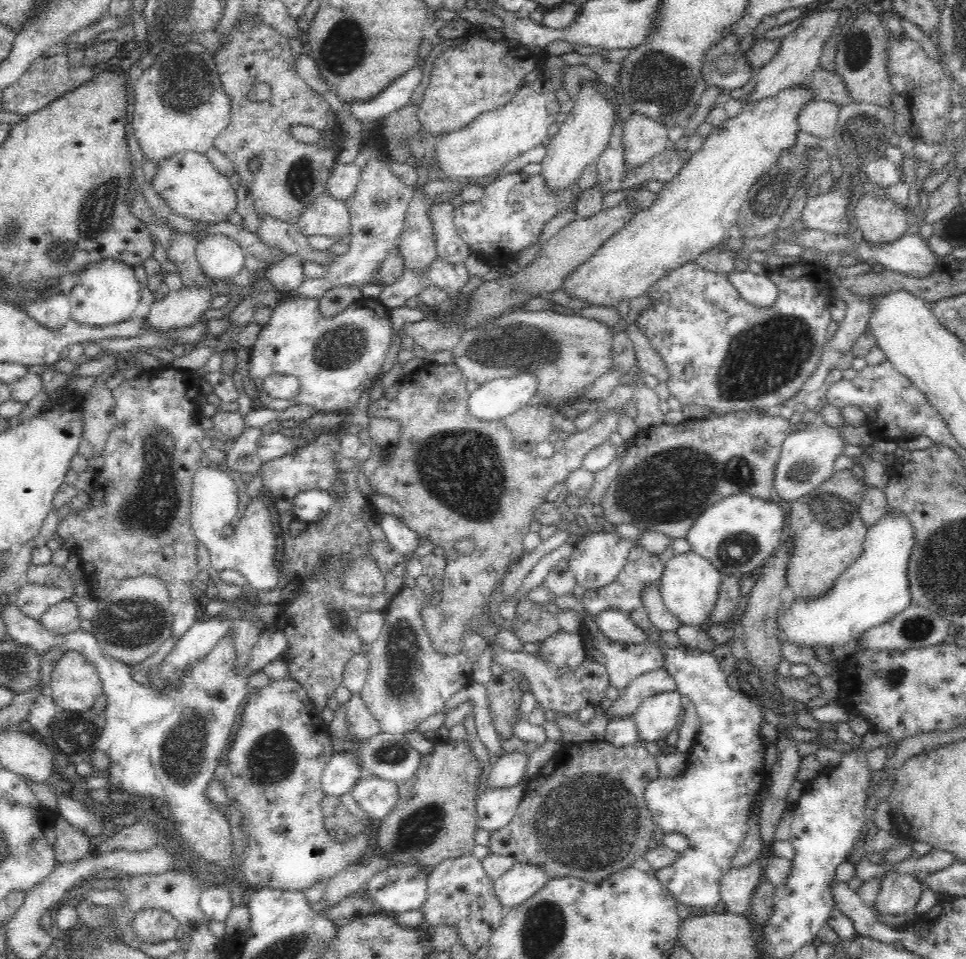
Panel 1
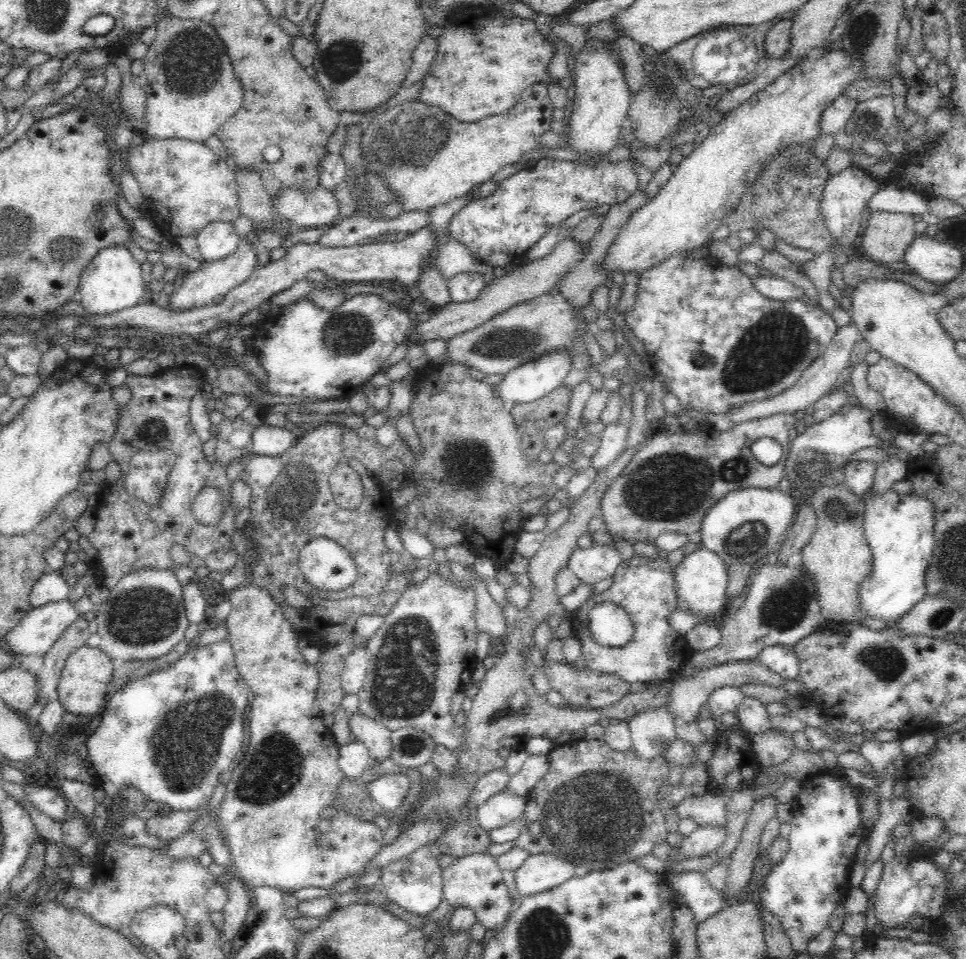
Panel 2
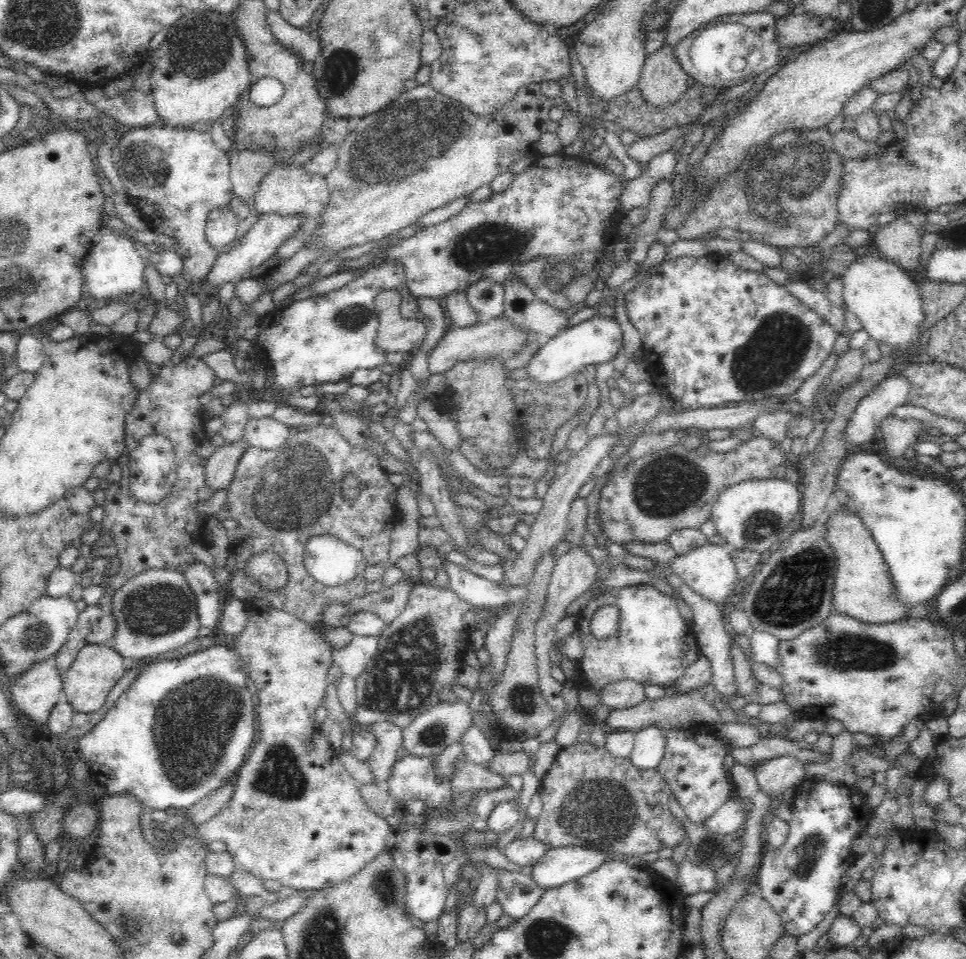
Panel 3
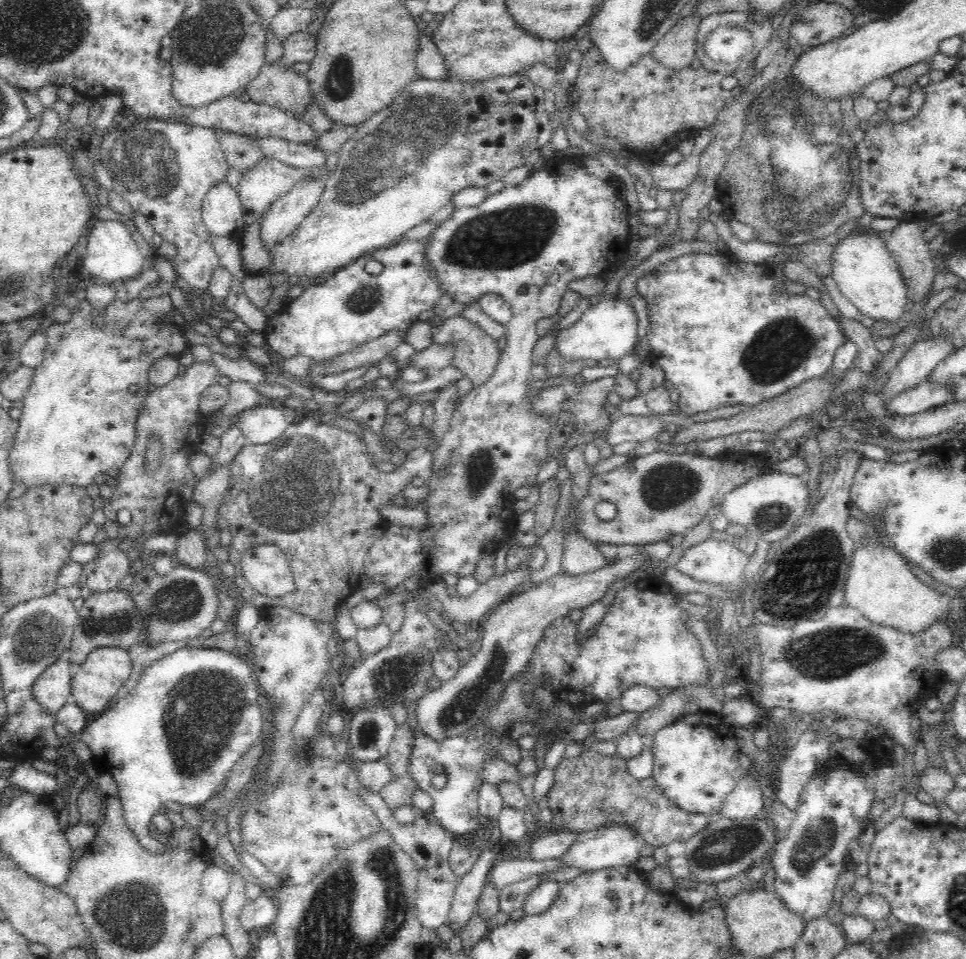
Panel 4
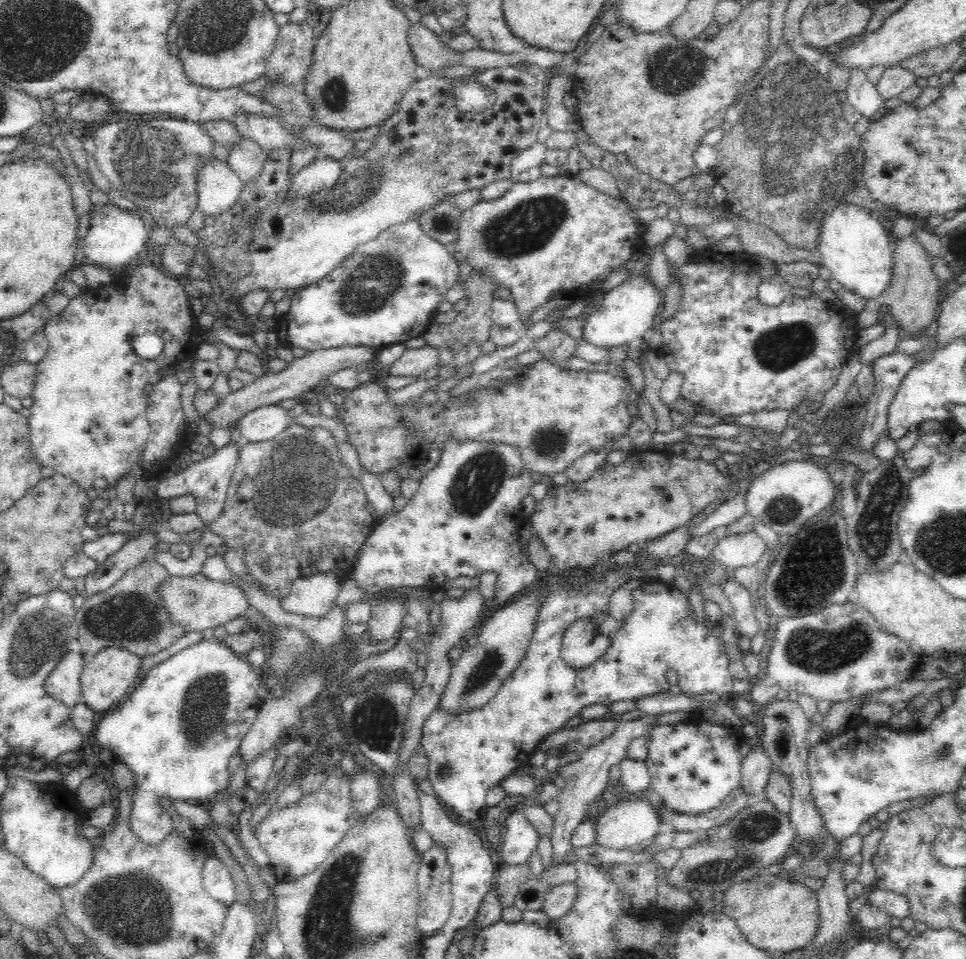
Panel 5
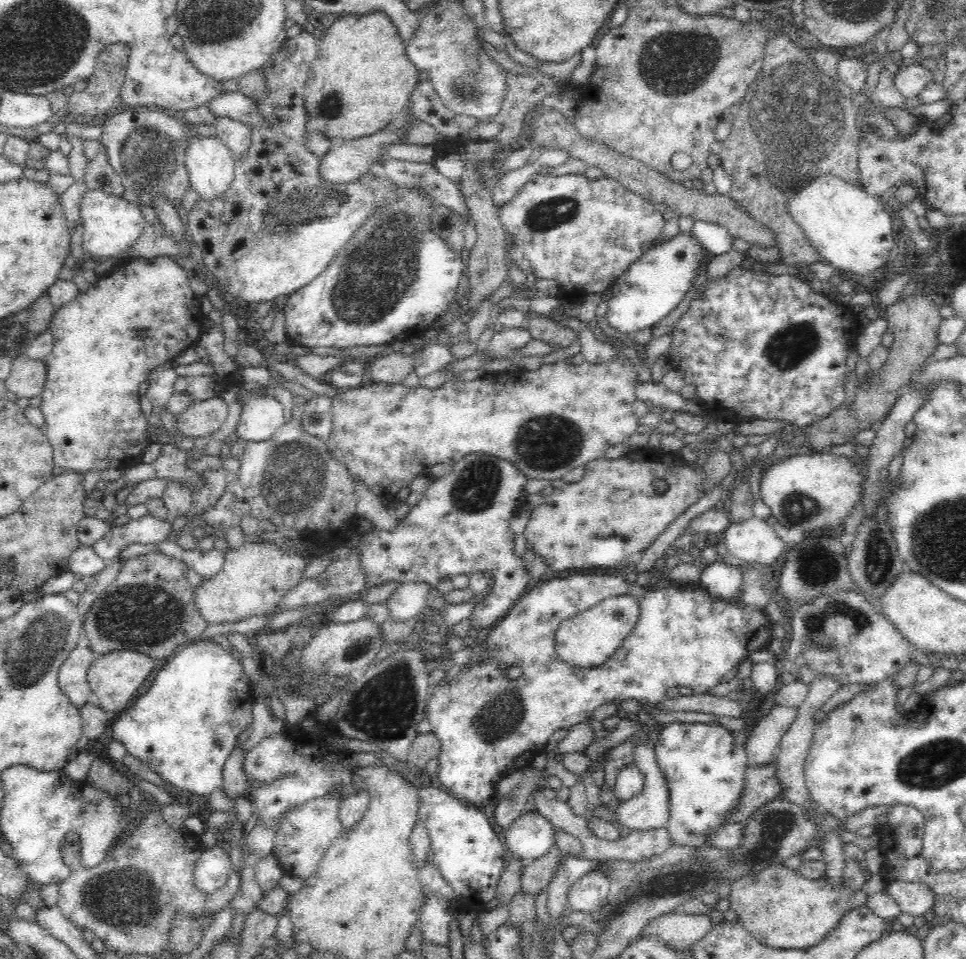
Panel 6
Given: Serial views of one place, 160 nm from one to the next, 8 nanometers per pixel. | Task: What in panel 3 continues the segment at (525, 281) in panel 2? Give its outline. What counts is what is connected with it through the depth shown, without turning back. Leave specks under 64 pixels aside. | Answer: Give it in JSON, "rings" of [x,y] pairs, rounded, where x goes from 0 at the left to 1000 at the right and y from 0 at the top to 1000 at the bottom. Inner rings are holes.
{"rings":[[[393,304],[387,313],[392,338],[387,359],[400,368],[431,365],[444,343],[442,334],[416,332],[414,318],[414,309],[407,306]]]}

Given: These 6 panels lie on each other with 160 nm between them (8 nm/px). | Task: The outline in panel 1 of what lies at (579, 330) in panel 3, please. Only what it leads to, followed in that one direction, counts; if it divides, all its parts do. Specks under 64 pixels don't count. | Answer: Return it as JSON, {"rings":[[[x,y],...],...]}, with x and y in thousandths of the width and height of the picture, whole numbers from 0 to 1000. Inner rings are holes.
{"rings":[[[551,390],[513,394],[484,413],[484,431],[497,439],[517,439],[545,424],[558,403]]]}

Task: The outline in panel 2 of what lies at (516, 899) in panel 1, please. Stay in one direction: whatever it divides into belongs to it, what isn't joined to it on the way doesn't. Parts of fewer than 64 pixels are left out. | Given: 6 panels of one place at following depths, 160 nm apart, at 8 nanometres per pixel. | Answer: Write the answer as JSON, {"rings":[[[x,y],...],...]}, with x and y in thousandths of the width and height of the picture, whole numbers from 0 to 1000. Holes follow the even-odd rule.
{"rings":[[[571,891],[548,892],[547,896],[531,908],[532,920],[541,936],[586,920],[594,913],[596,907],[594,900]]]}

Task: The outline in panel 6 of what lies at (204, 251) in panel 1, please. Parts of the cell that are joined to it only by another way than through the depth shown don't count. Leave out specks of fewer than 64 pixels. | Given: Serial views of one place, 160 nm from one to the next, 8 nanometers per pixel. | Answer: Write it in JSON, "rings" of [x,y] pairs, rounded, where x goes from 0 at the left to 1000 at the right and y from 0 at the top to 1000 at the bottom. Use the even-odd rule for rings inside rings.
{"rings":[[[205,141],[196,146],[194,154],[193,174],[205,209],[220,210],[231,205],[244,177],[237,154],[226,143]]]}

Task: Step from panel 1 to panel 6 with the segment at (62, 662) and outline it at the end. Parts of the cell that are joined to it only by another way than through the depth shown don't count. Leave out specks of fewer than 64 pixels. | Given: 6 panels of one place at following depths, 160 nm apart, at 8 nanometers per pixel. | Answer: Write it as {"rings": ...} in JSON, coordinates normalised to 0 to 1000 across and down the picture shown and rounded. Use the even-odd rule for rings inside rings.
{"rings":[[[118,678],[100,684],[90,701],[95,730],[105,740],[118,746],[133,739],[142,726],[141,719],[147,715],[147,711],[153,707],[161,692],[164,688],[135,678]]]}

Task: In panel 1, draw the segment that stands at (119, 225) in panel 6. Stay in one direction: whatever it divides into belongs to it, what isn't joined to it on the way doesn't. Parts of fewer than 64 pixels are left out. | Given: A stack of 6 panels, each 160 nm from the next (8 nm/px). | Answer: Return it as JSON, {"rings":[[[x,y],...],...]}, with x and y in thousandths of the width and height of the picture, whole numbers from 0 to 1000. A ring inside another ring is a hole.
{"rings":[[[114,269],[94,274],[85,282],[80,296],[70,304],[72,333],[93,341],[135,334],[145,315],[145,307],[145,296],[141,293],[138,277]]]}

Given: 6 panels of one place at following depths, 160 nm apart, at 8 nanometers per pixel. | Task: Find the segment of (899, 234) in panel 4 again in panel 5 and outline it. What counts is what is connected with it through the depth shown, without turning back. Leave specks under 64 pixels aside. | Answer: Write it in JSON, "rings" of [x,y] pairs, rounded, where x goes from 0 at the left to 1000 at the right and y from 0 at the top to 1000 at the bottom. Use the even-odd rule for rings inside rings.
{"rings":[[[938,246],[937,248],[927,248],[924,262],[923,290],[918,301],[905,313],[896,315],[889,325],[887,340],[890,343],[908,338],[909,322],[917,318],[921,322],[921,327],[931,340],[934,349],[940,350],[941,346],[950,348],[957,344],[964,336],[969,334],[973,324],[975,294],[965,283],[965,274],[961,268],[959,260],[951,253],[948,246]]]}

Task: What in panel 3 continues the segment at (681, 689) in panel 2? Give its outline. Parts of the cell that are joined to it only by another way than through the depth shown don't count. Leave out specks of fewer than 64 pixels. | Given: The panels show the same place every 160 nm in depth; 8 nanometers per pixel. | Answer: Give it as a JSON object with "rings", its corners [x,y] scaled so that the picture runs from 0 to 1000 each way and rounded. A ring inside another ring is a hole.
{"rings":[[[723,717],[723,719],[714,719],[714,722],[690,722],[687,726],[676,730],[669,728],[659,736],[650,739],[634,739],[625,756],[629,762],[650,761],[658,764],[673,755],[694,761],[708,760],[714,755],[737,756],[744,753],[743,741],[731,732],[728,717]]]}

